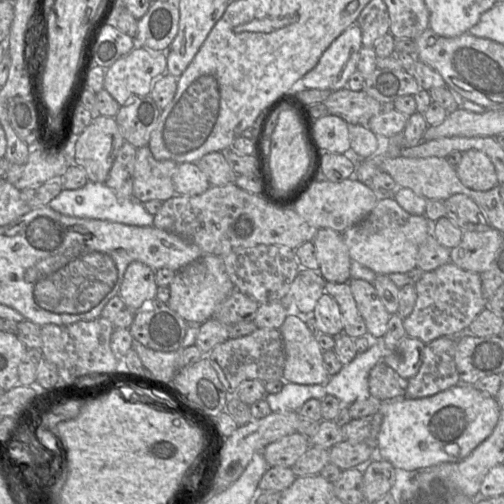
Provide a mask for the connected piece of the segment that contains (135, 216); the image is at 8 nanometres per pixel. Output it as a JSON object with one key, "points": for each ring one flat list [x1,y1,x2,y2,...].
{"points":[[88,181,82,188,63,189,48,206,63,215,112,221,134,226,152,226,154,215,148,213,143,203,133,199,119,198,105,183]]}

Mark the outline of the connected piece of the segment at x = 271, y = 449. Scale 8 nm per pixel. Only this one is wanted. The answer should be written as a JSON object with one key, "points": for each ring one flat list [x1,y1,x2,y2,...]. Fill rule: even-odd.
{"points":[[294,432,267,445,263,450,263,455,269,467,291,468,309,447,310,439]]}

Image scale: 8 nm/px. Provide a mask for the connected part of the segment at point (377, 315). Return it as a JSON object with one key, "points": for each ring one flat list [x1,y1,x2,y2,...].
{"points":[[351,279,349,285,368,334,372,339,383,340,391,314,386,310,373,283,362,279]]}

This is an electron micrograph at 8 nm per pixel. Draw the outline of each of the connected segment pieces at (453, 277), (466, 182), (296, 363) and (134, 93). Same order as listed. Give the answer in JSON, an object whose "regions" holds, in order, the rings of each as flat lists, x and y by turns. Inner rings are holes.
{"regions":[[[452,262,424,272,415,284,417,300,412,313,403,320,407,336,428,344,443,336,461,336,473,320,487,308,481,274,459,268]],[[464,151,456,173,462,184,472,190,488,191,498,184,496,169,491,159,482,151]],[[286,316,279,331,285,350,282,379,302,385,326,384,331,376,324,366,324,351,305,322]],[[136,46,130,53,119,58,106,69,104,89,119,103,120,106,128,104,135,98,148,96,154,82,167,71,165,51,154,51,142,46]]]}

